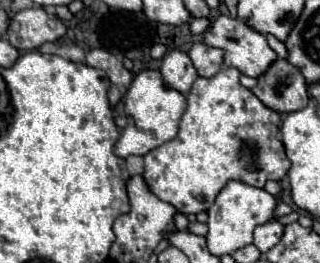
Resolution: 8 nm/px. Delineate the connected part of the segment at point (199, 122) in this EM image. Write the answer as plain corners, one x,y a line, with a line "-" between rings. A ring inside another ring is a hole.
230,66
212,78
198,78
190,90
188,108
174,140
144,156
144,180
150,190
182,214
206,210
228,180
264,188
268,180
282,180
290,168
278,138
280,114
266,108
240,84
240,72

